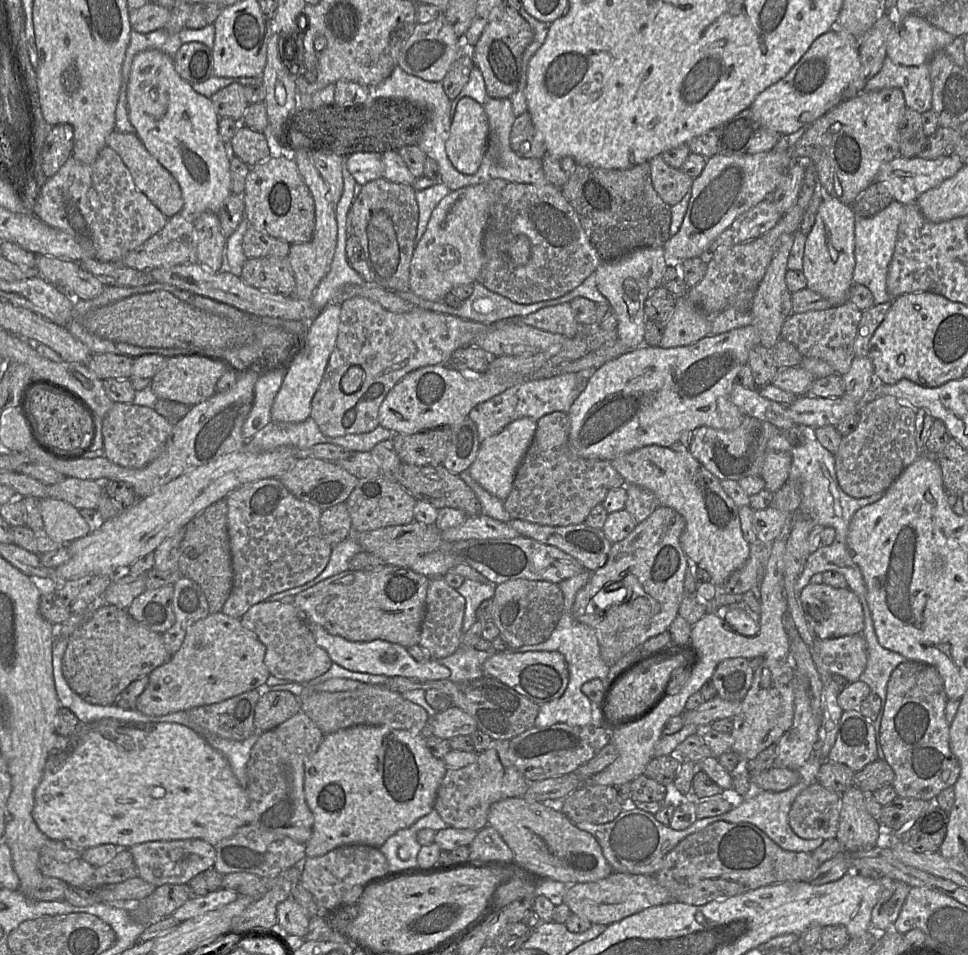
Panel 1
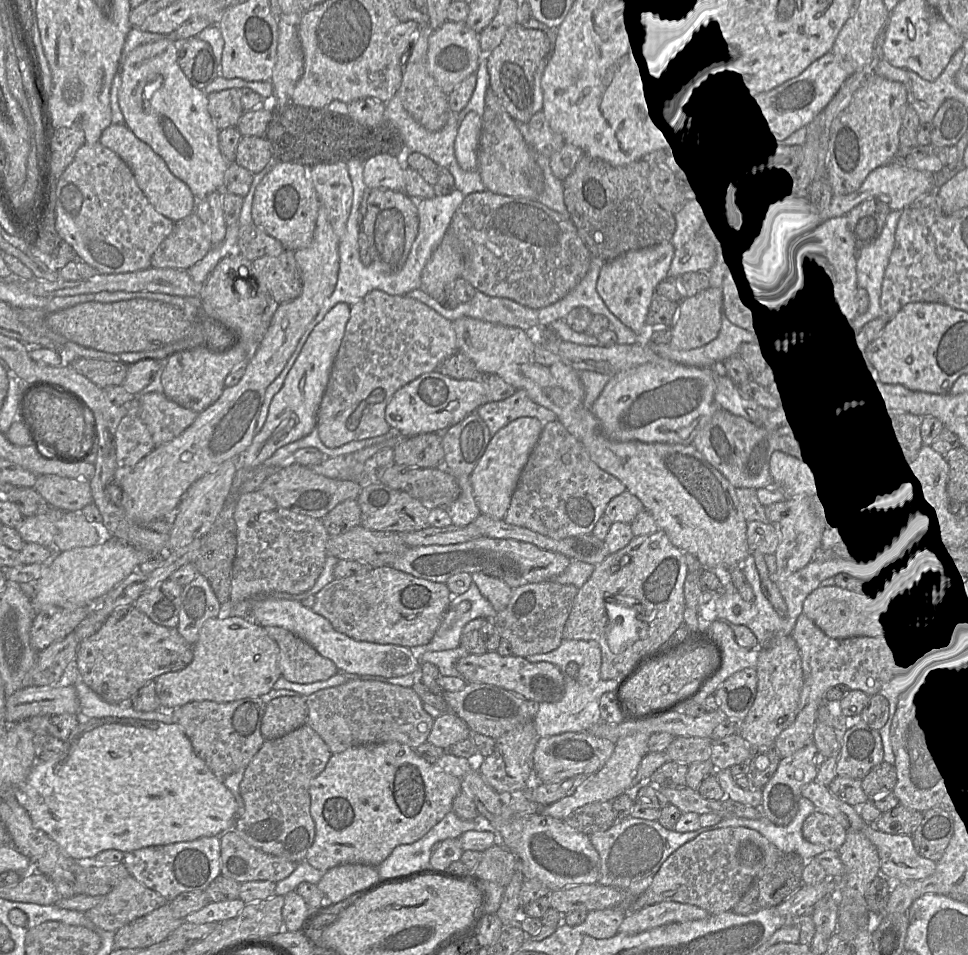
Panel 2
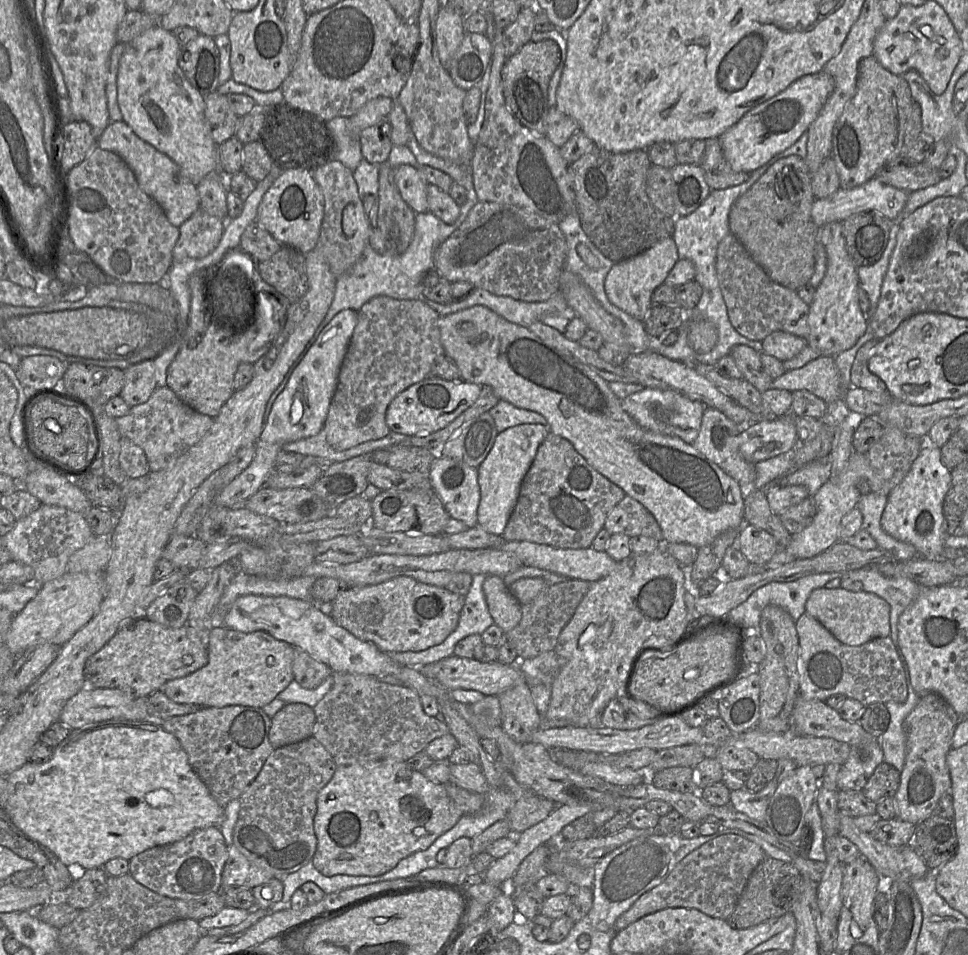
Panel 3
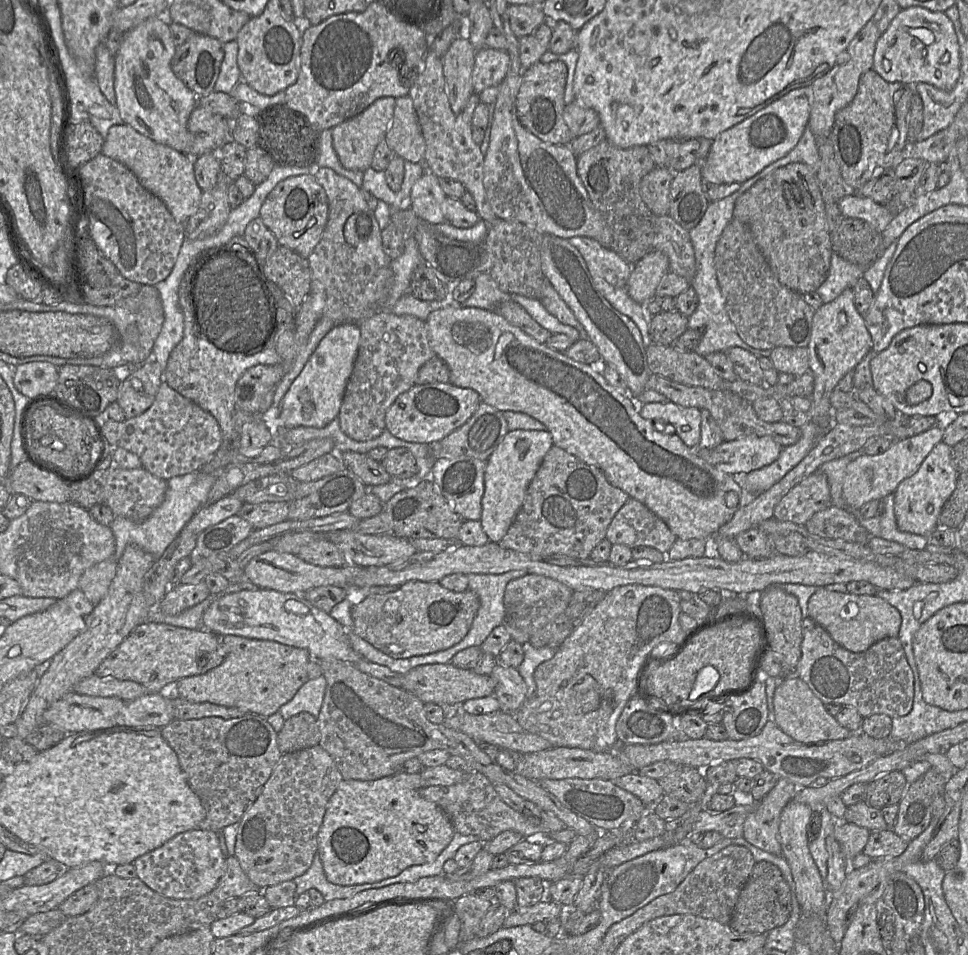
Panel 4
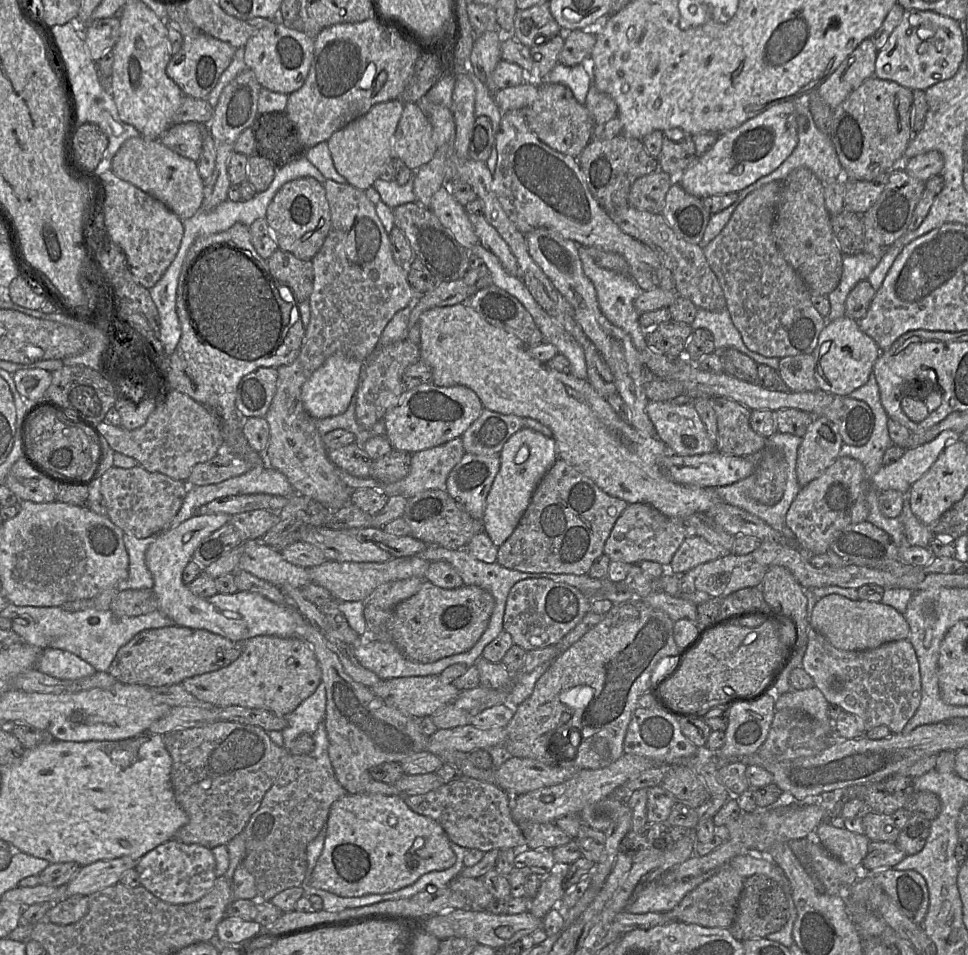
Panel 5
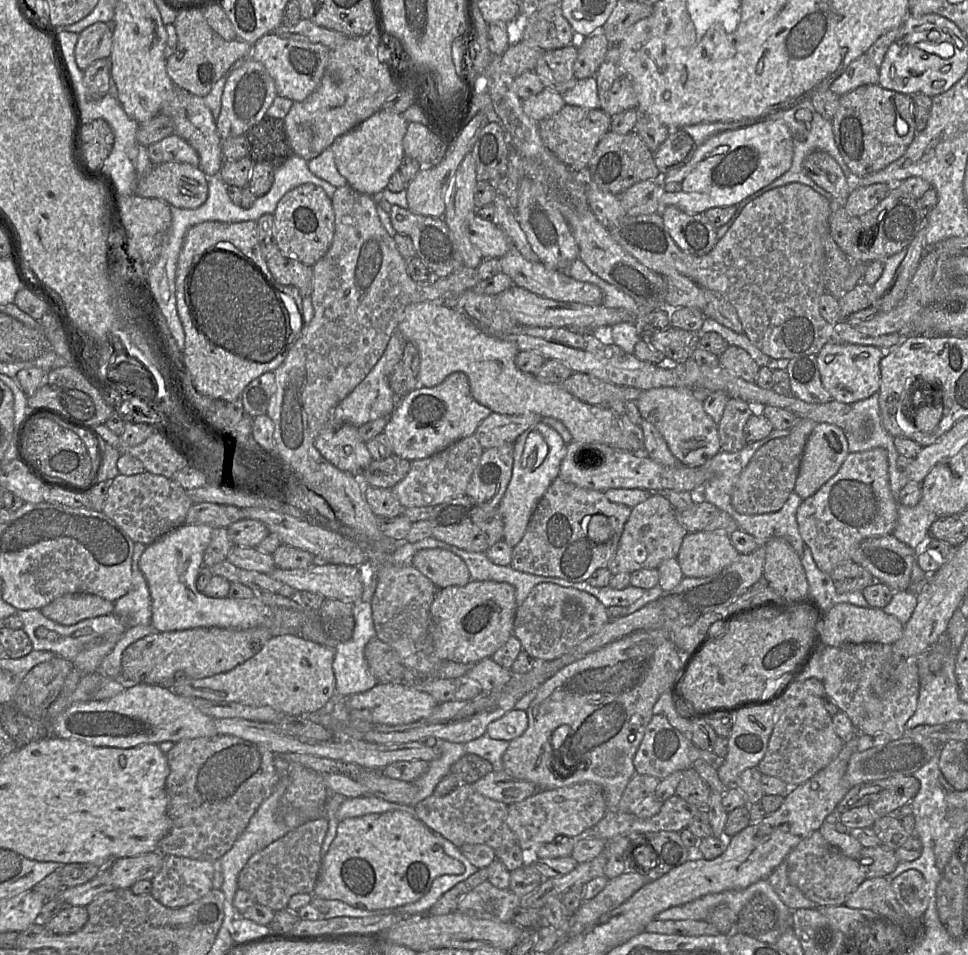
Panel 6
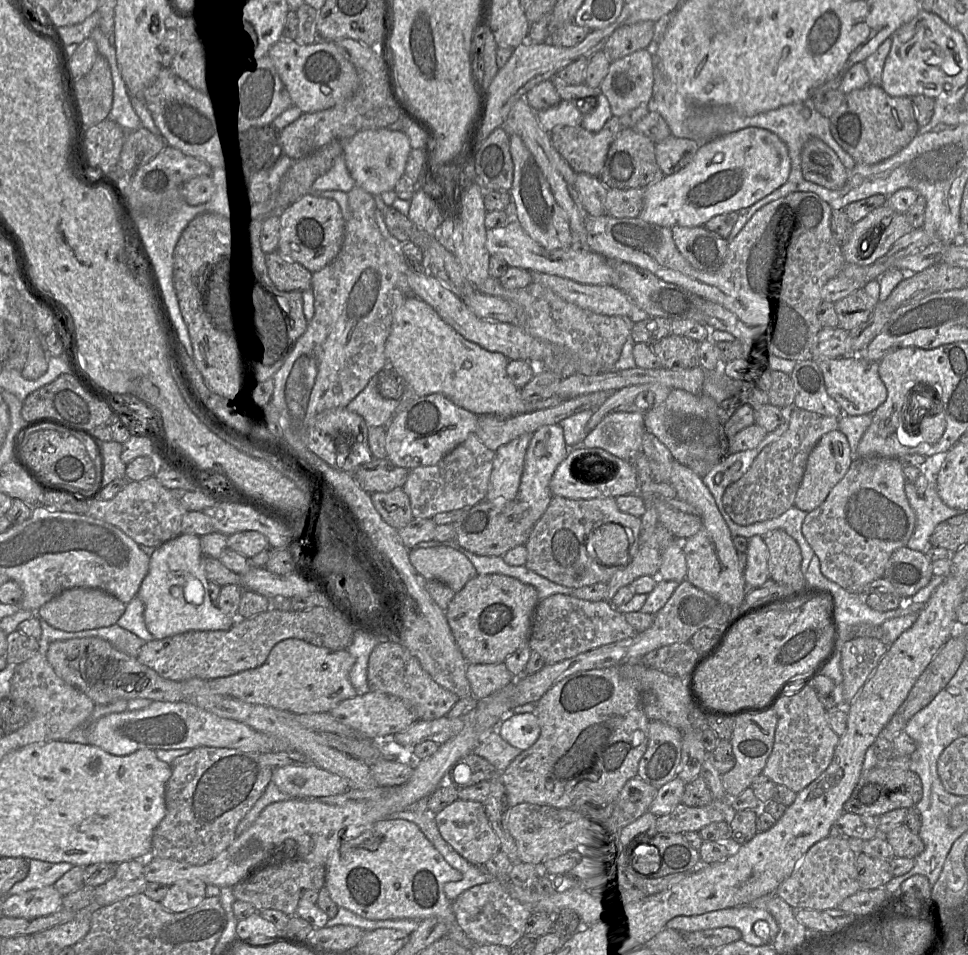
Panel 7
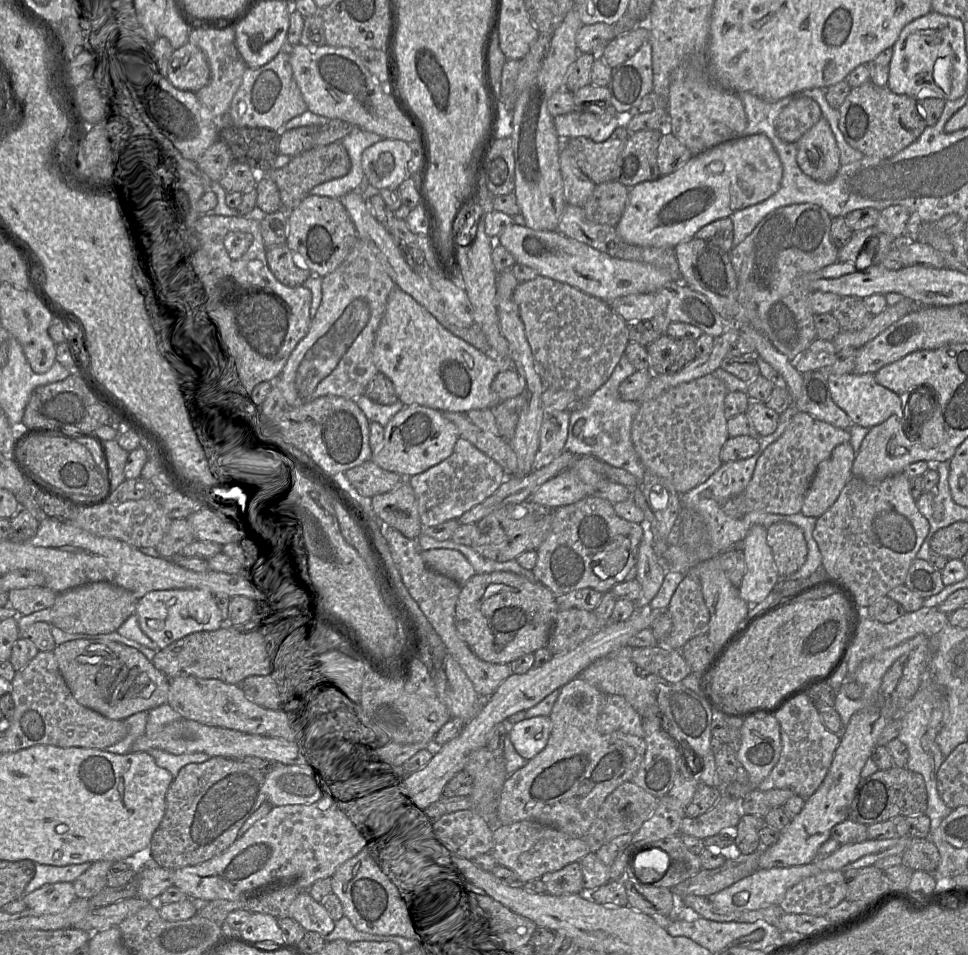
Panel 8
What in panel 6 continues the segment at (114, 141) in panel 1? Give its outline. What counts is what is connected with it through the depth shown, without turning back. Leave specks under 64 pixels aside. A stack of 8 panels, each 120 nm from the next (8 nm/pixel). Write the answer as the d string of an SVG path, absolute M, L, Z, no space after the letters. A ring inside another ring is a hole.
M166 162L139 179L134 195L157 198L177 208L195 209L207 199L207 178L200 167Z

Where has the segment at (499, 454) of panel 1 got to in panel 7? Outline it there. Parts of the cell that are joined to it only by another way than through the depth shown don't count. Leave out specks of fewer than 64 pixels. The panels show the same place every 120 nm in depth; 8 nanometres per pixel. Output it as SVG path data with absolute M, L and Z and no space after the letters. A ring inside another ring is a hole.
M559 423L543 425L532 433L516 499L528 504L529 512L533 517L533 524L537 523L551 501L553 495L549 484L556 467L565 459L568 450L569 447L564 440L563 428Z

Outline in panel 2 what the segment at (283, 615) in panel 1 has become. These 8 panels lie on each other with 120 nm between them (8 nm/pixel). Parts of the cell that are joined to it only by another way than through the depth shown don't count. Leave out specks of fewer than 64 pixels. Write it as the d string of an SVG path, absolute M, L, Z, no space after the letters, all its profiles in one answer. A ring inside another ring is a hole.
M267 626L264 628L267 634L279 646L278 666L282 677L288 681L309 684L327 680L337 673L338 668L331 660L320 655L311 645L292 632L277 626Z

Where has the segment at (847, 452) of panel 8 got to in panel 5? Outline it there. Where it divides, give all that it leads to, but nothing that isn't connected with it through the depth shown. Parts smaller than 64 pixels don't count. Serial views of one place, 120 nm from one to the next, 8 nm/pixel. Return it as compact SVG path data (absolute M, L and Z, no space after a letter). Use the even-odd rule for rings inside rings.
M815 416L798 448L796 474L800 487L820 477L840 457L843 444L836 424Z

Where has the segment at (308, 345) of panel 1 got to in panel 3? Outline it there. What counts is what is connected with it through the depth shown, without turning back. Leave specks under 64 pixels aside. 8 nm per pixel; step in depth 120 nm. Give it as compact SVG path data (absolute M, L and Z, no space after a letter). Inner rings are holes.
M344 309L323 328L273 403L268 420L255 442L255 455L251 463L220 490L215 497L215 503L230 509L243 507L245 502L263 486L267 477L275 471L276 456L284 444L315 436L323 429L337 388L341 364L357 321L356 311Z

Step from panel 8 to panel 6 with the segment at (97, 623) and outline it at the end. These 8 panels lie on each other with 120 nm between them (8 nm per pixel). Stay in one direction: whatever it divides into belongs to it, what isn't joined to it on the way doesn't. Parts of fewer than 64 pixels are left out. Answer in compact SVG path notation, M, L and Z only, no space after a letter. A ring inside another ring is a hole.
M88 593L65 594L40 610L42 614L64 626L82 620L109 615L114 611L114 602Z

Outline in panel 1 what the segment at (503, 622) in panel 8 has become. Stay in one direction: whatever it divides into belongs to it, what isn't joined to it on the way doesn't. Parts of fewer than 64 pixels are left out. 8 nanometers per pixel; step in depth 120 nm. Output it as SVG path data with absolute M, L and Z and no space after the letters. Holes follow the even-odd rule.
M386 565L370 571L347 570L296 594L292 603L310 622L349 641L385 640L405 648L419 644L430 579L408 568Z

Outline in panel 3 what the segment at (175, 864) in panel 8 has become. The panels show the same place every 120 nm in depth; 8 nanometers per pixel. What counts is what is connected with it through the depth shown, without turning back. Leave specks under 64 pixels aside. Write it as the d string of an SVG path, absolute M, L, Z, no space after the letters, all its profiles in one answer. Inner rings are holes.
M230 705L221 708L201 707L198 711L174 716L165 720L161 727L173 734L188 756L189 764L195 774L207 787L212 798L222 807L233 799L239 799L244 790L258 776L274 747L269 741L271 718L263 708Z

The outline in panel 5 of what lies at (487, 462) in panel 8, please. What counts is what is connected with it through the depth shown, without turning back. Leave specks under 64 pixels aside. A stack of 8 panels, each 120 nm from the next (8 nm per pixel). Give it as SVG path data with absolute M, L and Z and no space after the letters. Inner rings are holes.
M461 438L412 454L410 471L402 480L383 483L381 491L388 497L410 498L430 489L445 490L446 480L465 454Z

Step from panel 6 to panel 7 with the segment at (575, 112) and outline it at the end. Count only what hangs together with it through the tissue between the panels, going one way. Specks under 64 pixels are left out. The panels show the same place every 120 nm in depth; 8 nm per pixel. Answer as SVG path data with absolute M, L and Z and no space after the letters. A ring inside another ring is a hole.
M613 115L598 132L590 132L582 125L557 126L549 136L556 151L576 173L598 177L609 146L622 129L619 117Z

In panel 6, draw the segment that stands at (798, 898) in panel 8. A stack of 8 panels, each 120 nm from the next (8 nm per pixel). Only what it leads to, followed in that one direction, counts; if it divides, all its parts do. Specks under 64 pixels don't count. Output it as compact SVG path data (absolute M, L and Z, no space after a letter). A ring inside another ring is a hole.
M819 831L803 839L786 857L791 884L819 906L844 905L846 898L866 879L857 860L832 846Z

